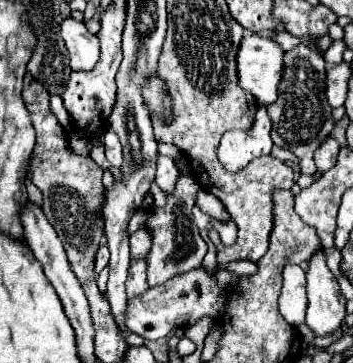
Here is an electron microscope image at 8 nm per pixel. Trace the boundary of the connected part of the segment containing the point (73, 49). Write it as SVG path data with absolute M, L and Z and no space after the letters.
M67 18L61 24L61 36L63 36L69 56L71 56L71 68L85 70L85 72L93 70L99 60L97 34L91 34L83 22Z

